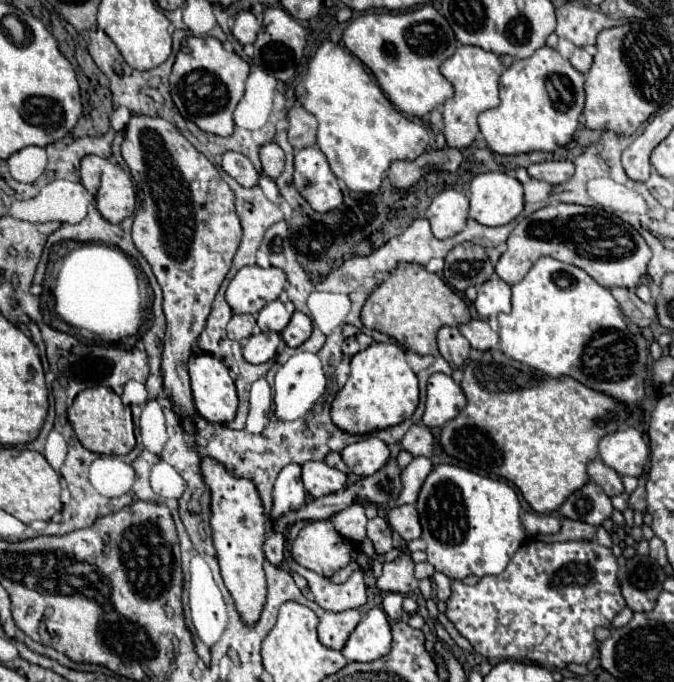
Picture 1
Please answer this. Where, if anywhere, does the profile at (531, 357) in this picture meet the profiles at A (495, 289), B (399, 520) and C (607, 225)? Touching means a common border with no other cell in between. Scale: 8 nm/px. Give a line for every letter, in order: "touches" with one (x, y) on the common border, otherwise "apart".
A: touches (510, 302)
B: apart
C: touches (568, 264)

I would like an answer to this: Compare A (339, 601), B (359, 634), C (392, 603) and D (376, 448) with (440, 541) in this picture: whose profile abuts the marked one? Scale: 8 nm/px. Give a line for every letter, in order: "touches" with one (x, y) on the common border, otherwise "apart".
A: apart
B: apart
C: apart
D: apart

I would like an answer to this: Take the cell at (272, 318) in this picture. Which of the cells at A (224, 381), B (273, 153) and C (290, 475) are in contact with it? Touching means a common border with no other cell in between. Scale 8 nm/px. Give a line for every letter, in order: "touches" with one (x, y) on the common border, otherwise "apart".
A: apart
B: apart
C: apart

